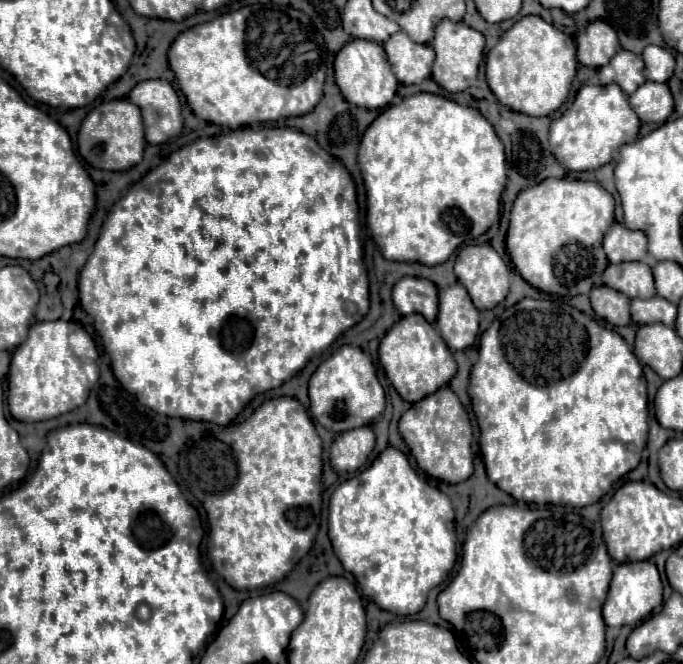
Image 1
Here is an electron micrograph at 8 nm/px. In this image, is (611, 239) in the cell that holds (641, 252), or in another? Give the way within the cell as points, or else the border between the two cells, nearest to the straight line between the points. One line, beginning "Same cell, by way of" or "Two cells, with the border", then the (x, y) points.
Same cell, by way of (623, 231)

